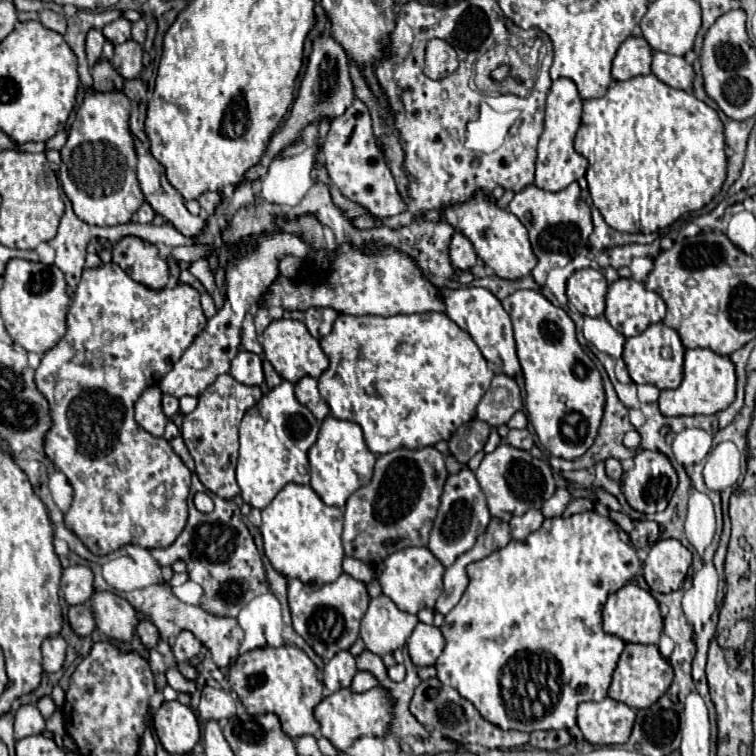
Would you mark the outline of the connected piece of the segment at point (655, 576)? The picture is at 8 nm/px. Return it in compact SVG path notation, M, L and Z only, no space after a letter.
M657 540L645 558L643 578L649 590L667 594L681 588L689 566L691 550L687 550L679 540Z

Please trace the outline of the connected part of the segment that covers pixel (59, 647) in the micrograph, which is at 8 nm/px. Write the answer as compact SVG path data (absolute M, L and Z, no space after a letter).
M61 636L49 638L41 646L41 652L43 652L43 668L45 668L45 672L53 674L53 672L59 672L63 662L65 662L67 644L65 644L65 640Z

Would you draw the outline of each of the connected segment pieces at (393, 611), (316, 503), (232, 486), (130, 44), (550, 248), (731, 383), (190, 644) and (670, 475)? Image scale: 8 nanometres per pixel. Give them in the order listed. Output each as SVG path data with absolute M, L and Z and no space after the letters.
M385 594L371 598L369 608L361 620L361 638L365 648L377 656L385 656L397 648L403 648L417 618L399 610Z
M287 484L261 514L263 524L259 530L265 556L285 578L297 578L305 584L327 584L343 574L343 514L339 508L325 506L311 486Z
M221 374L201 396L199 404L191 414L183 416L181 436L195 460L195 472L205 488L219 498L231 500L239 494L235 480L235 464L239 456L239 424L243 414L261 400L259 386L245 386L231 374Z
M127 40L123 44L115 46L115 54L113 54L113 68L125 78L137 78L141 74L141 56L143 56L143 48L141 44L137 44L135 40Z
M577 182L569 184L561 192L545 192L531 184L515 194L507 210L513 212L529 232L529 240L537 256L537 266L533 268L531 276L541 286L545 284L545 278L551 268L567 266L571 258L575 258L583 248L587 248L587 238L593 232L591 212L585 200L581 200L581 190Z
M691 348L685 352L685 378L679 388L663 390L659 396L659 408L663 416L693 416L715 414L725 410L735 400L737 374L729 356L715 354L707 348Z
M181 632L173 646L173 654L175 654L175 660L181 664L181 662L189 662L191 658L195 658L201 652L201 648L203 644L191 632Z
M637 452L635 468L623 474L625 498L643 514L663 512L677 484L677 472L663 452Z

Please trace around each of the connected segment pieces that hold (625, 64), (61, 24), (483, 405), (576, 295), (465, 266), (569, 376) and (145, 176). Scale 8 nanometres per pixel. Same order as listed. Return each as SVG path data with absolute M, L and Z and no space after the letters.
M629 36L617 50L613 60L613 78L629 80L633 76L651 72L653 50L643 36Z
M41 10L39 16L41 16L41 24L43 24L45 28L55 30L55 32L59 32L59 34L65 34L65 30L67 30L67 20L65 20L61 14L57 14L57 12L53 12L53 10Z
M497 374L477 406L477 418L491 428L497 428L501 424L507 424L507 420L517 410L521 410L517 382L505 374Z
M585 268L571 274L567 280L567 298L581 314L597 318L605 312L607 280L601 270Z
M457 230L449 244L449 258L451 258L451 266L455 272L465 272L477 262L477 254L475 254L471 242Z
M517 290L503 302L511 316L517 356L523 368L529 420L539 442L559 458L579 458L595 440L605 392L601 374L575 338L575 324L561 306L553 306L541 290Z
M135 140L137 148L137 180L145 194L145 200L151 208L165 218L165 222L173 224L183 236L197 238L205 230L205 218L189 214L185 208L183 196L169 184L163 166L151 156L147 148L139 140Z

